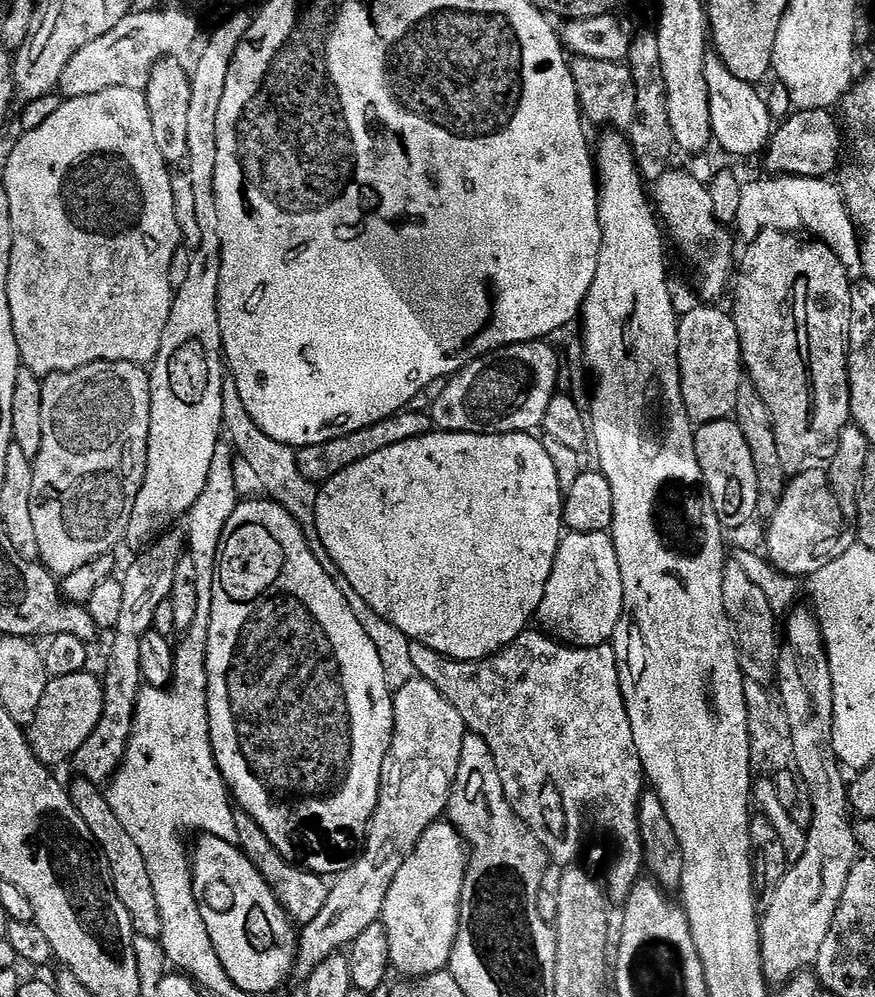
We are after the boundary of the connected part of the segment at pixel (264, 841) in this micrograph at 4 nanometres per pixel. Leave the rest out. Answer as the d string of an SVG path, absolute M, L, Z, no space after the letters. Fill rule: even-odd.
M237 811L236 821L240 831L238 844L244 855L252 861L256 869L264 875L265 880L272 885L273 892L279 897L281 904L287 909L293 921L300 926L309 924L322 910L322 906L326 906L329 881L323 876L316 875L315 872L308 871L307 868L297 866L293 861L287 860L249 812Z

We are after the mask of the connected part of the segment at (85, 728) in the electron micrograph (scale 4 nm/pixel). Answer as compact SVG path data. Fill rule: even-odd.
M85 670L78 674L66 674L65 676L54 676L49 679L46 686L46 694L42 696L42 702L38 706L38 714L32 720L30 725L30 739L34 754L44 764L55 766L55 764L64 764L73 759L76 751L94 734L98 722L104 713L104 686L99 675L91 676L91 671Z

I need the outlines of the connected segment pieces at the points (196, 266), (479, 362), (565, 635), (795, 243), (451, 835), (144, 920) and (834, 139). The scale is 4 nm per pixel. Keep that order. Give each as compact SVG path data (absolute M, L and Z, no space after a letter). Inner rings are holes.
M201 250L195 253L185 284L173 295L170 322L166 322L160 352L150 368L152 413L146 478L134 504L134 513L131 515L130 526L125 536L127 545L136 548L135 550L142 550L152 544L169 531L179 517L181 519L191 511L206 490L208 479L212 476L216 447L222 443L226 357L220 329L220 253L216 250L208 251Z
M531 340L525 344L511 344L496 352L487 352L472 360L462 371L449 379L446 391L431 401L430 415L433 425L441 432L527 432L535 433L546 418L553 396L557 395L556 383L562 376L562 364L544 340Z
M569 531L560 542L560 552L556 555L556 565L548 583L548 592L544 595L538 613L539 623L544 623L543 627L553 637L569 646L597 648L598 645L609 643L613 639L611 636L615 634L623 616L625 619L624 578L615 540L608 532Z
M760 232L751 237L748 249L738 260L738 275L734 280L734 292L736 288L736 308L734 307L734 319L740 334L740 345L744 348L744 365L748 371L749 379L759 396L767 404L771 412L775 426L775 436L778 442L778 454L782 459L785 471L796 474L805 469L810 462L810 456L820 447L839 439L844 429L849 425L852 415L852 390L849 386L849 338L850 338L850 314L852 313L852 289L853 281L850 273L844 267L841 257L831 248L831 243L821 242L816 238L801 238L790 232Z
M437 822L429 826L412 855L398 870L386 896L382 923L388 932L388 945L393 969L405 972L405 977L419 978L445 971L452 963L452 951L456 949L462 931L462 905L465 903L464 884L468 880L470 848L463 832L451 822Z
M76 778L70 784L70 795L78 814L86 818L86 826L94 834L94 838L100 843L104 853L112 864L112 881L116 887L116 893L122 898L126 910L132 919L132 926L142 936L159 937L162 930L162 918L158 912L158 898L154 896L154 886L150 880L150 870L147 869L146 858L142 856L142 850L138 848L138 842L130 838L118 822L118 814L110 806L107 795L91 780Z
M806 108L793 111L793 116L784 125L775 129L774 135L763 153L762 161L772 174L783 174L785 176L802 176L805 178L828 178L832 171L839 169L842 157L846 152L846 132L841 121L832 117L833 113L827 108Z

